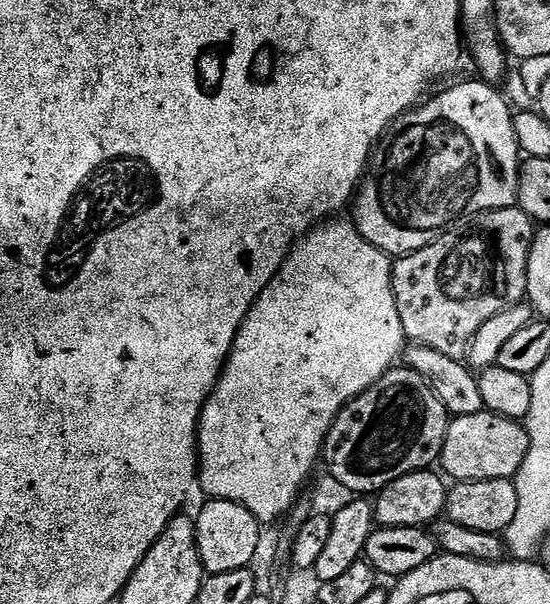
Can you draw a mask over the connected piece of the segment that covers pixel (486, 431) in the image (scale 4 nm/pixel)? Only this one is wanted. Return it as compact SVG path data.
M487 410L473 416L455 417L448 425L448 433L444 439L444 449L440 452L438 461L445 477L456 482L466 480L506 480L515 477L516 472L522 466L522 462L528 453L528 430L523 423L515 420L507 420L501 416L495 416Z

